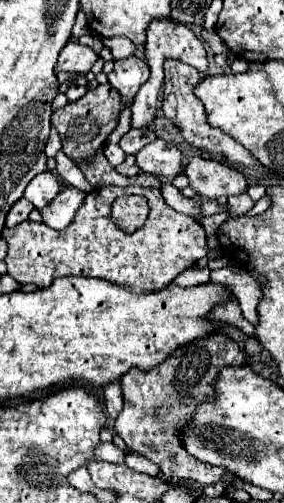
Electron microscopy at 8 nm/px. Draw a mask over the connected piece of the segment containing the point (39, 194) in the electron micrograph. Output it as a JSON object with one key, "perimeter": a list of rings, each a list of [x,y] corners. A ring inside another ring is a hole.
{"perimeter":[[[41,172],[33,178],[31,184],[27,184],[23,198],[27,198],[35,208],[45,208],[59,192],[59,180],[51,172]]]}

